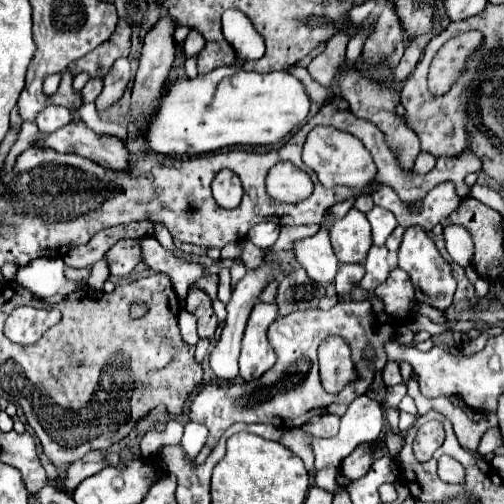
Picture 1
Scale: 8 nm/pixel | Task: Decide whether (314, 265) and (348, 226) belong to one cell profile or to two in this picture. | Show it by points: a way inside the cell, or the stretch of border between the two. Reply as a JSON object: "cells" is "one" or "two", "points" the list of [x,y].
{"cells":"two","points":[[340,264],[331,247],[329,229],[331,229],[335,221],[345,217],[354,208]]}

